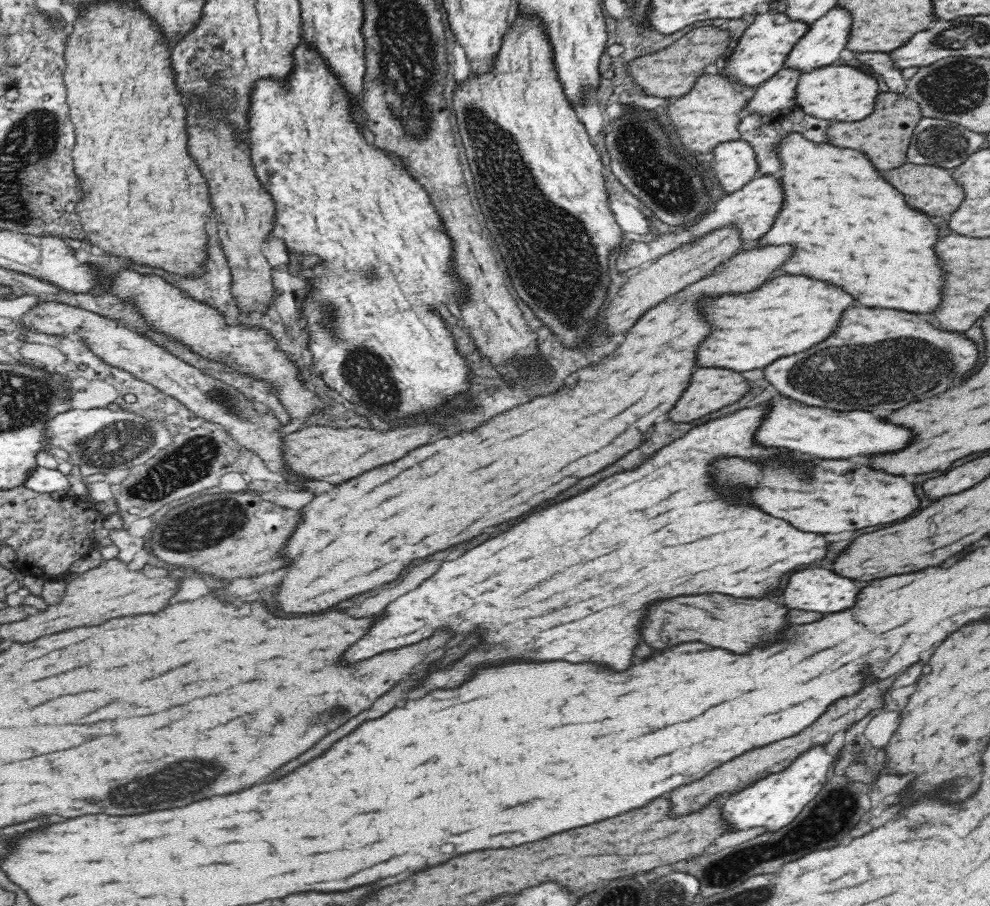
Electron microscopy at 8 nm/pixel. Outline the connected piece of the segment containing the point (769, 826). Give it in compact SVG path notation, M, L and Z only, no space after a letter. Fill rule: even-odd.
M825 745L802 752L786 770L770 774L754 782L752 786L728 796L721 806L721 815L727 824L727 832L748 830L756 826L764 826L764 832L776 832L782 826L788 826L804 810L804 806L819 794L824 783L833 774L831 766L839 752L836 755L825 753Z

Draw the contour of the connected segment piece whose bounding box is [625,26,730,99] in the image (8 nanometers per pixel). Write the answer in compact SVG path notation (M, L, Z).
M704 26L688 32L684 38L681 37L668 47L625 64L627 72L636 82L636 88L641 92L665 99L688 94L699 76L703 75L702 72L706 70L706 66L714 64L718 58L728 58L730 34L714 26Z

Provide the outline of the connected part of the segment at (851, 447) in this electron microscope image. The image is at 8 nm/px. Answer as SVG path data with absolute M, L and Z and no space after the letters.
M780 396L772 398L772 412L768 414L768 420L762 422L756 440L762 446L778 446L778 448L788 448L804 454L812 454L818 458L854 458L854 456L876 456L876 454L890 454L890 452L900 452L906 446L912 444L914 434L908 428L896 426L892 422L880 420L878 416L870 412L836 412L830 408L810 408L810 406L800 406L798 402Z

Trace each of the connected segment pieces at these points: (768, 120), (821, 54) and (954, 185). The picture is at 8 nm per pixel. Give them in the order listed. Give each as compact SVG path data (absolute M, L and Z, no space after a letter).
M792 105L790 108L781 108L774 110L770 114L745 114L738 124L740 131L740 139L748 141L752 145L752 149L756 151L756 161L758 161L758 176L774 174L774 177L780 176L782 170L782 162L776 154L776 144L782 142L788 134L799 132L812 142L828 142L826 140L826 128L831 125L831 121L822 120L812 115L804 113L800 105Z
M834 8L828 14L824 14L820 20L816 20L810 30L796 42L795 48L784 61L783 68L794 68L804 73L820 67L834 64L840 58L840 53L847 48L848 36L850 36L850 24L852 14L844 8Z
M907 162L900 168L894 168L890 172L882 172L882 176L904 194L904 198L908 200L908 204L916 210L926 212L928 216L948 216L952 214L956 208L960 208L966 192L964 187L960 186L956 179L952 177L951 170L940 168L932 165L919 165Z

